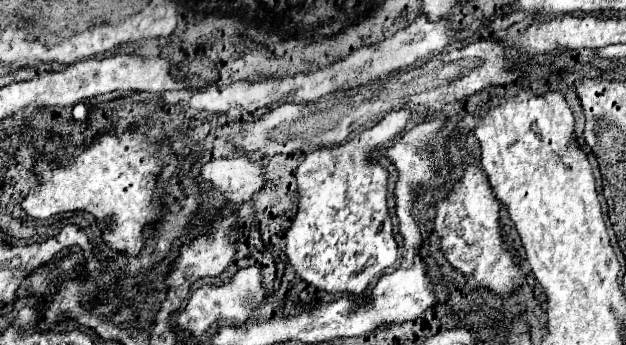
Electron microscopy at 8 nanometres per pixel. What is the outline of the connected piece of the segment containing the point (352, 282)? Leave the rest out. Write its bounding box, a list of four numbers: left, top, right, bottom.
[286,110,408,296]

